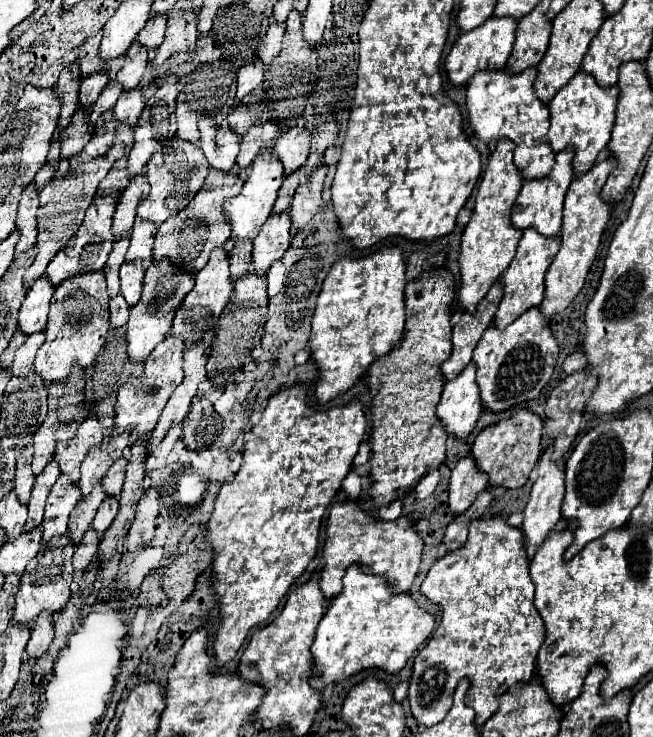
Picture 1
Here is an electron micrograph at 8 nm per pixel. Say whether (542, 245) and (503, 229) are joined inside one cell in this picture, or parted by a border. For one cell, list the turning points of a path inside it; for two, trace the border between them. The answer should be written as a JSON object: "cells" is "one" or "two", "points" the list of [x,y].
{"cells":"two","points":[[500,279],[501,274],[507,270],[515,257],[523,231]]}

